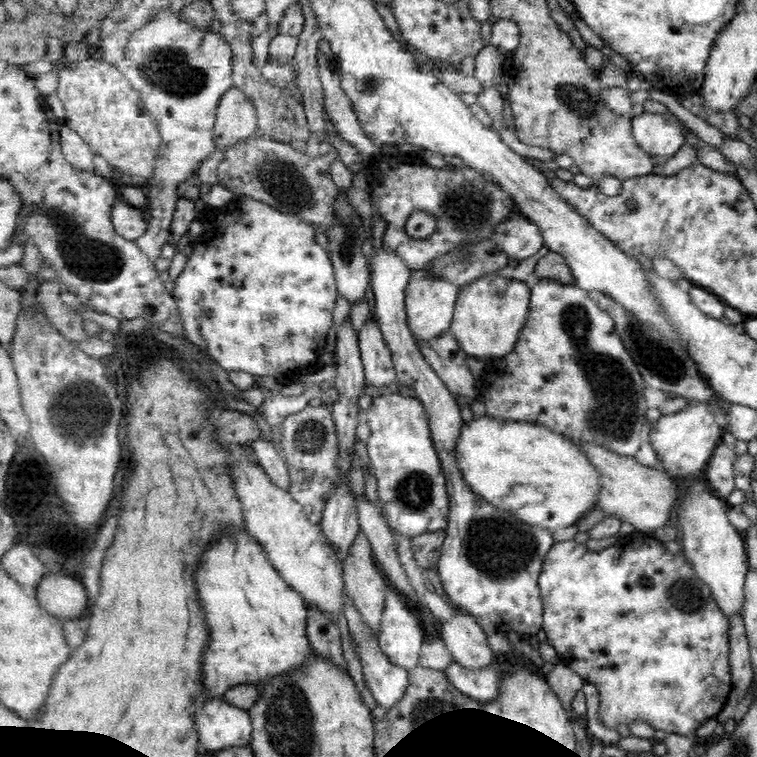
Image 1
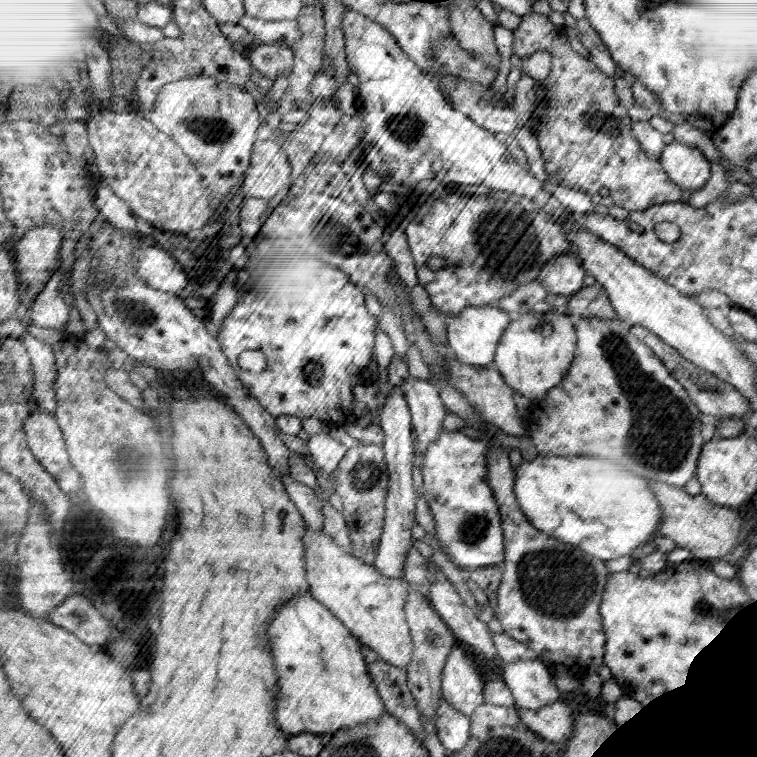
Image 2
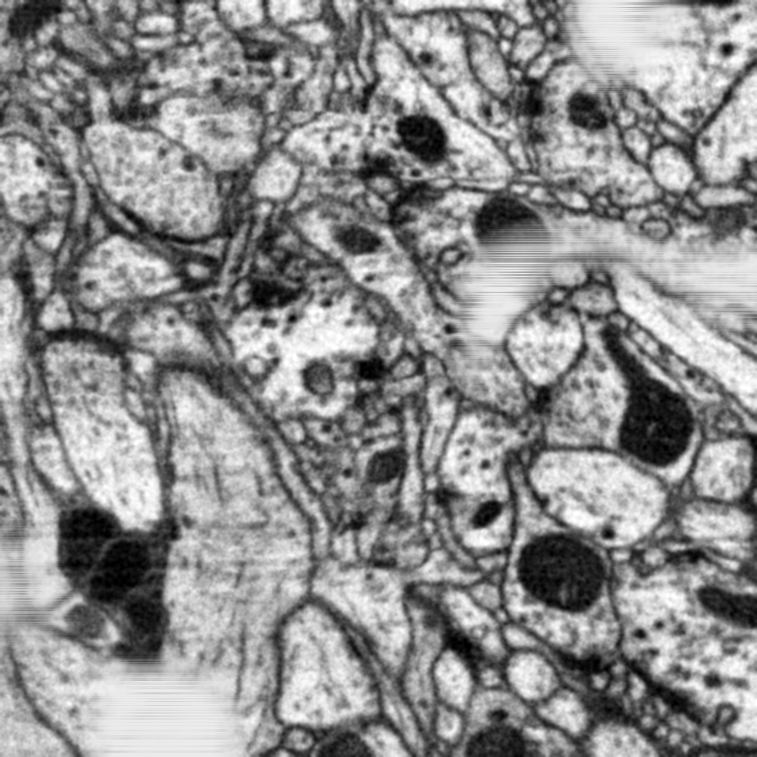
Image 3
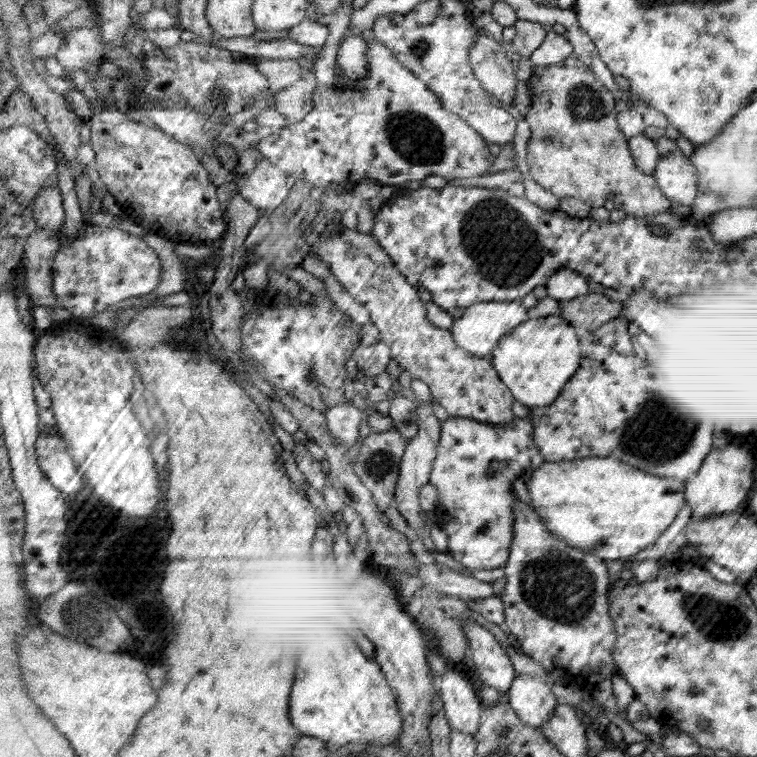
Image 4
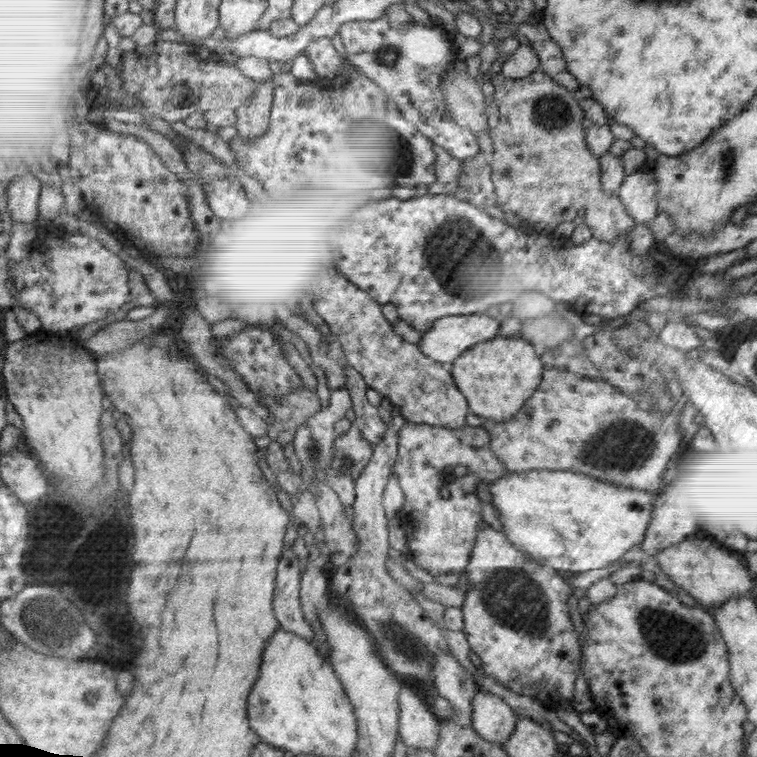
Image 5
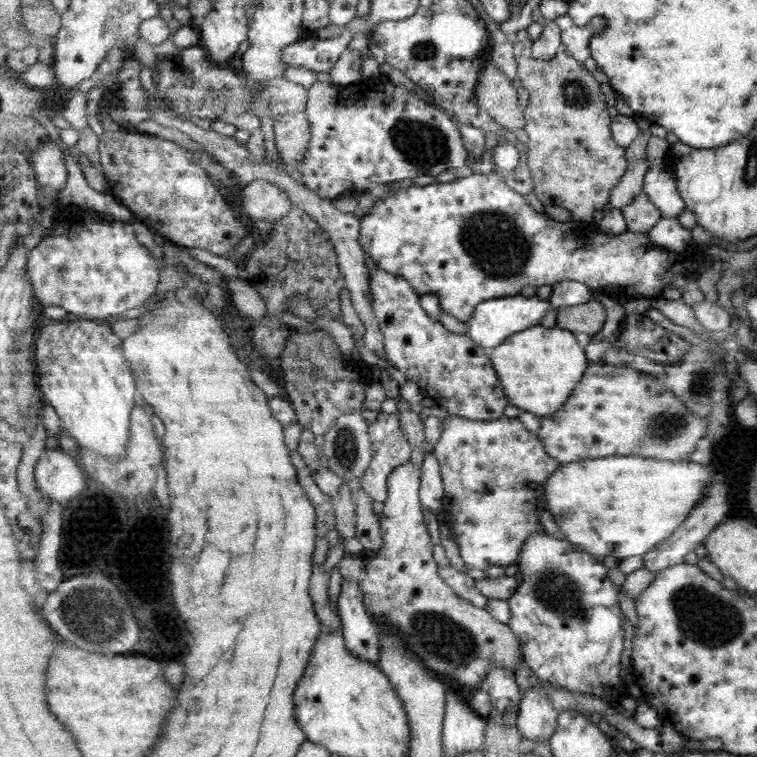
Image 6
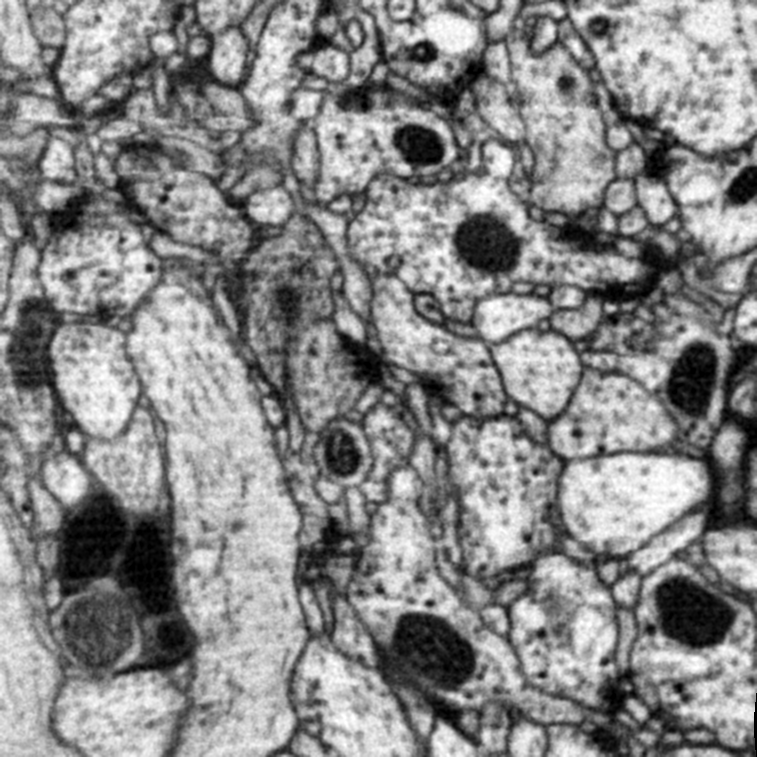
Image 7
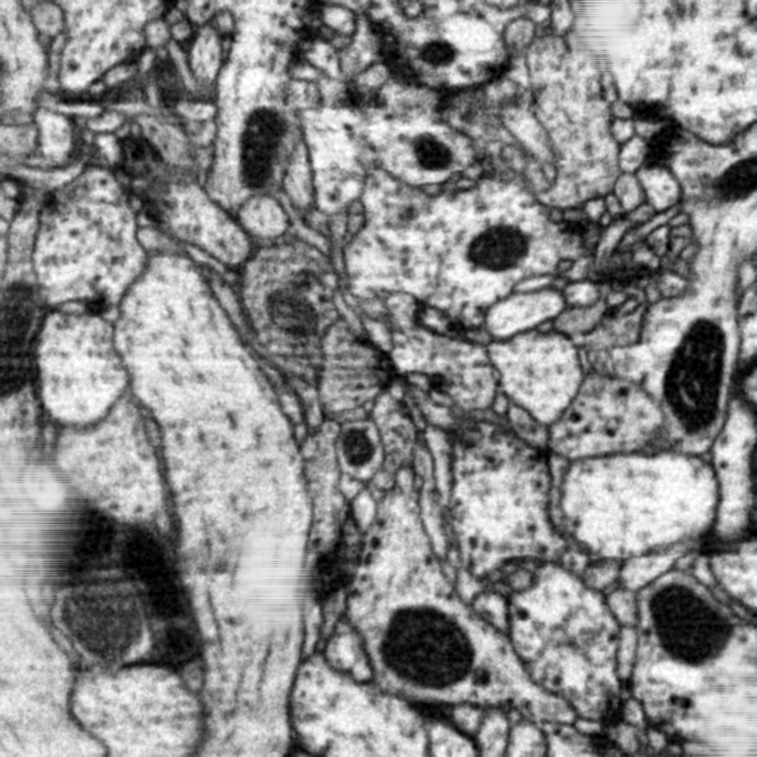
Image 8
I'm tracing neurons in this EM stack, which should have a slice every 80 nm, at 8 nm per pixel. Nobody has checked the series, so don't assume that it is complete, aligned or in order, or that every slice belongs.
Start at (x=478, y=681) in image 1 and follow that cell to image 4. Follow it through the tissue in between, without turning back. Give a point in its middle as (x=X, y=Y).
(x=566, y=730)

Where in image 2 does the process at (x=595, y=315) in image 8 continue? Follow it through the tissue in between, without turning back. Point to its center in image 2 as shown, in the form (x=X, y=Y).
(x=594, y=302)

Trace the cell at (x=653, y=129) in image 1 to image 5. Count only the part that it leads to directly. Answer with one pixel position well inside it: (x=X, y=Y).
(x=639, y=190)

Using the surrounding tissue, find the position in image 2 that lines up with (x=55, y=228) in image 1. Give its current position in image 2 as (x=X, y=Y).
(x=96, y=284)

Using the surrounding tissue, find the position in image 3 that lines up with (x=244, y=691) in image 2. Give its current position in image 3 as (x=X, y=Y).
(x=239, y=688)

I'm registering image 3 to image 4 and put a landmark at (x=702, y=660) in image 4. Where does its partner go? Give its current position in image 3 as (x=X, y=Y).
(x=719, y=648)

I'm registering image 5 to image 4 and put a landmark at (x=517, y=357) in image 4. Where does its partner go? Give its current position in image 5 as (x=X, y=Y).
(x=476, y=369)

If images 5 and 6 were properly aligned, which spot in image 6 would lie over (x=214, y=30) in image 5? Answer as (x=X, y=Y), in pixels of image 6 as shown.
(x=247, y=36)

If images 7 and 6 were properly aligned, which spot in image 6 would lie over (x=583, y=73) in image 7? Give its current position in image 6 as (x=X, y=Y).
(x=584, y=72)

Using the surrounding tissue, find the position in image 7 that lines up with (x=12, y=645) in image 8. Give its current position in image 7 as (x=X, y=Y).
(x=6, y=659)

